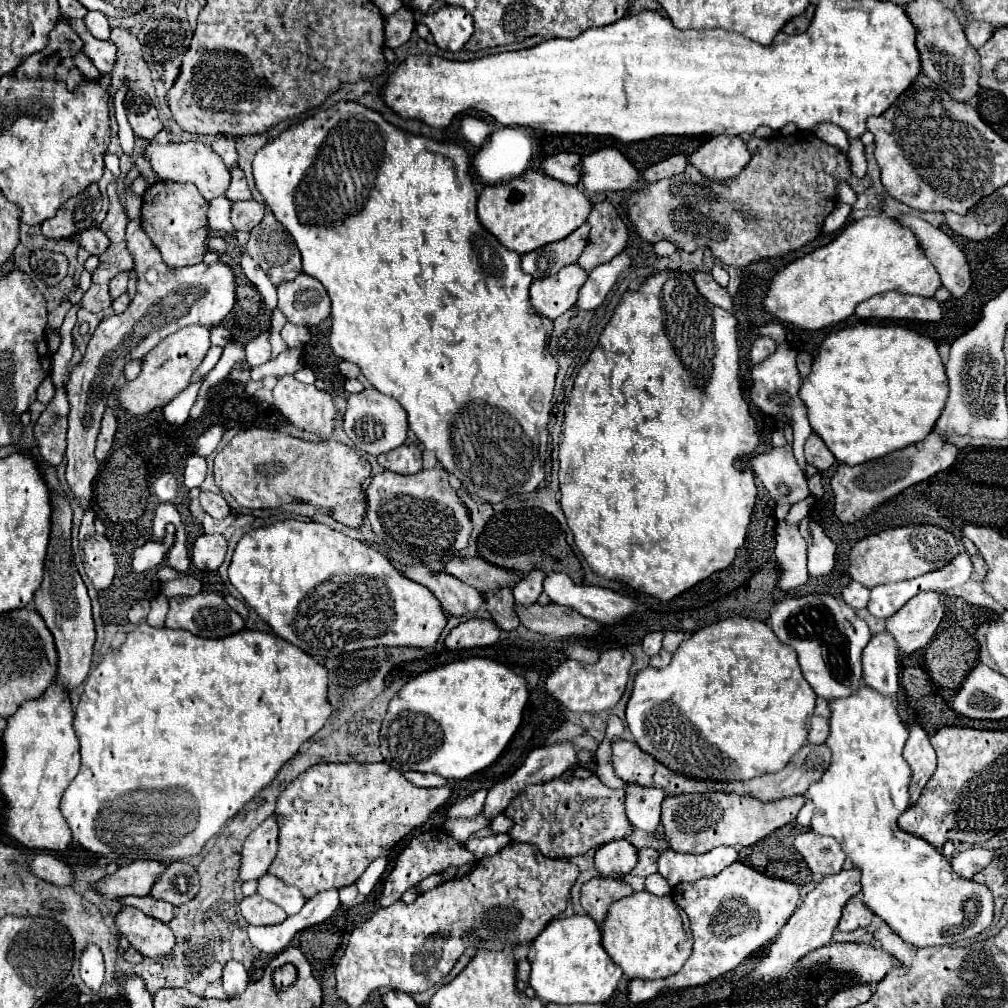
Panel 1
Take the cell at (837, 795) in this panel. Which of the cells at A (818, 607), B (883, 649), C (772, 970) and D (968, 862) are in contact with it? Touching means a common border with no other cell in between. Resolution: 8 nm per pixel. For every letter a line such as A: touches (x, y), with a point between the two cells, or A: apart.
A: touches (847, 695)
B: touches (876, 690)
C: touches (860, 877)
D: touches (956, 872)

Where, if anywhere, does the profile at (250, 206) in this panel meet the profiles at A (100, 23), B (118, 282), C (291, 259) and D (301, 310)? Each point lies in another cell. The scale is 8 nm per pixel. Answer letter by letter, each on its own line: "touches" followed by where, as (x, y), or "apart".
A: apart
B: apart
C: touches (259, 223)
D: apart

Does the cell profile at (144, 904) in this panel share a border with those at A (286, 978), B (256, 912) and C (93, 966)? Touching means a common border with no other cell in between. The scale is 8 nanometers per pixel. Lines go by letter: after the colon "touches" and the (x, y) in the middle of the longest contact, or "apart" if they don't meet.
A: apart
B: apart
C: apart

